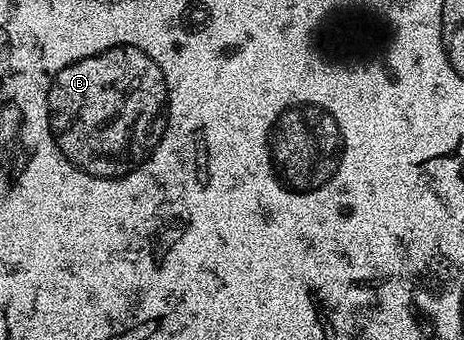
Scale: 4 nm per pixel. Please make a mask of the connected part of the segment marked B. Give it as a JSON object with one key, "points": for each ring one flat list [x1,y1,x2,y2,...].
{"points":[[118,43,112,49,82,55,82,59,70,59,46,83,46,131,50,131,50,143,54,143,54,151,62,155,62,163,70,171,78,171,86,179,98,179,98,183,122,183,122,179,138,175,158,155,158,147,166,143,166,131,170,131,170,79,166,79,162,63,138,43]]}

